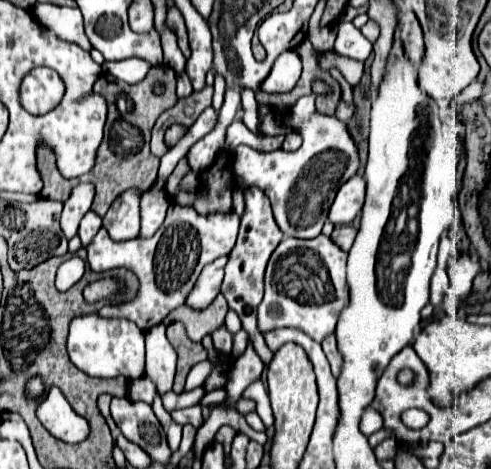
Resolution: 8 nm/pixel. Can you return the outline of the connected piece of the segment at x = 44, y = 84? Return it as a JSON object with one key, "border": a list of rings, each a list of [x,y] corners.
{"border":[[[48,67],[32,69],[20,83],[20,105],[24,105],[24,109],[32,115],[44,115],[52,111],[62,97],[64,81]]]}

